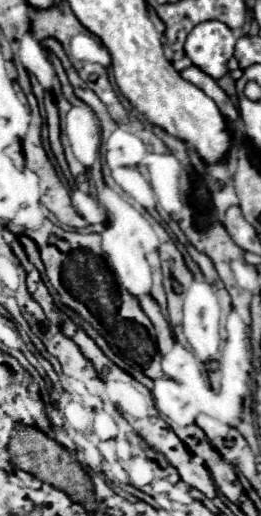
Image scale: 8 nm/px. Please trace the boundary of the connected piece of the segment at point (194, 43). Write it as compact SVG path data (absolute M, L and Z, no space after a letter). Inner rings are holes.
M201 22L187 36L183 50L193 66L199 66L207 76L219 80L229 72L227 62L233 56L235 42L237 38L223 22Z

